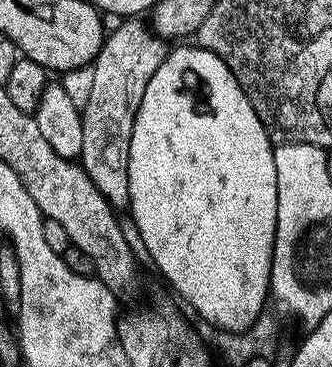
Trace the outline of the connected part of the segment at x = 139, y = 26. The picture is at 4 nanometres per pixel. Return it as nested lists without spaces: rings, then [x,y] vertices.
[[[127,17],[121,29],[104,38],[103,47],[93,60],[93,93],[89,96],[88,104],[82,109],[83,136],[79,159],[93,185],[115,209],[126,208],[129,204],[129,141],[133,137],[133,121],[137,117],[141,97],[145,97],[145,85],[149,85],[149,77],[157,73],[168,52],[168,40],[156,34],[142,18]]]

